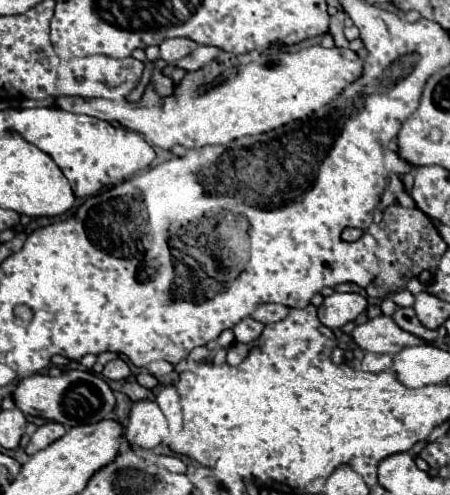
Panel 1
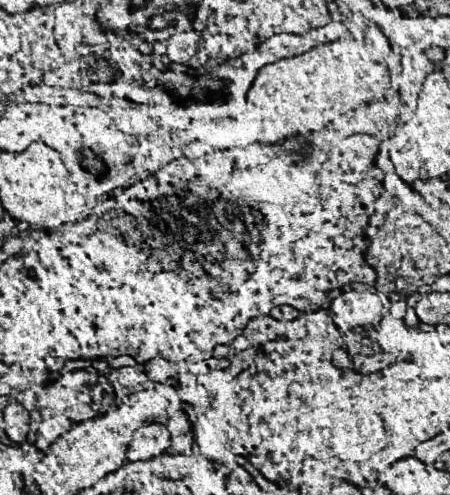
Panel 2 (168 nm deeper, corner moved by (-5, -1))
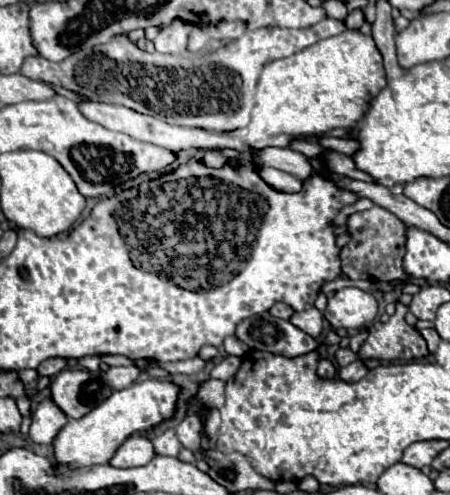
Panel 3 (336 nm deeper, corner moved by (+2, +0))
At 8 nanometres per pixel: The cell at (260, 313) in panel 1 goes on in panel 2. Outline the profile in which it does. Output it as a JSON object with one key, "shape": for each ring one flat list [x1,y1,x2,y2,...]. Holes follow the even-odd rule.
{"shape":[[278,306,278,308,272,308,270,316,276,318,276,320,282,320,282,322,288,322,288,320,296,318,298,312,294,308,290,308,290,306]]}

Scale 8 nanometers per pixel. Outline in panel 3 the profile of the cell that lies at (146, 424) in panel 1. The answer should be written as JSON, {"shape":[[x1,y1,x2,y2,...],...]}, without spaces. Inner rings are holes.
{"shape":[[135,433,135,435,127,437,125,443,117,449,117,453,111,459,111,465,121,467,121,469,141,467,141,465,147,465,153,457,155,457,153,443,145,435]]}

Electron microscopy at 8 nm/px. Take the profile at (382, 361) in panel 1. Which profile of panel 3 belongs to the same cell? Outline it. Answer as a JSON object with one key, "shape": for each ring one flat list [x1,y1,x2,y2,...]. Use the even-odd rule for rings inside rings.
{"shape":[[357,359,357,361,353,361,353,363,349,363,349,365,345,365,345,367,339,369,339,377,343,381,349,381,349,383,363,379,367,373,369,373,369,369,365,367,365,363,361,359]]}

